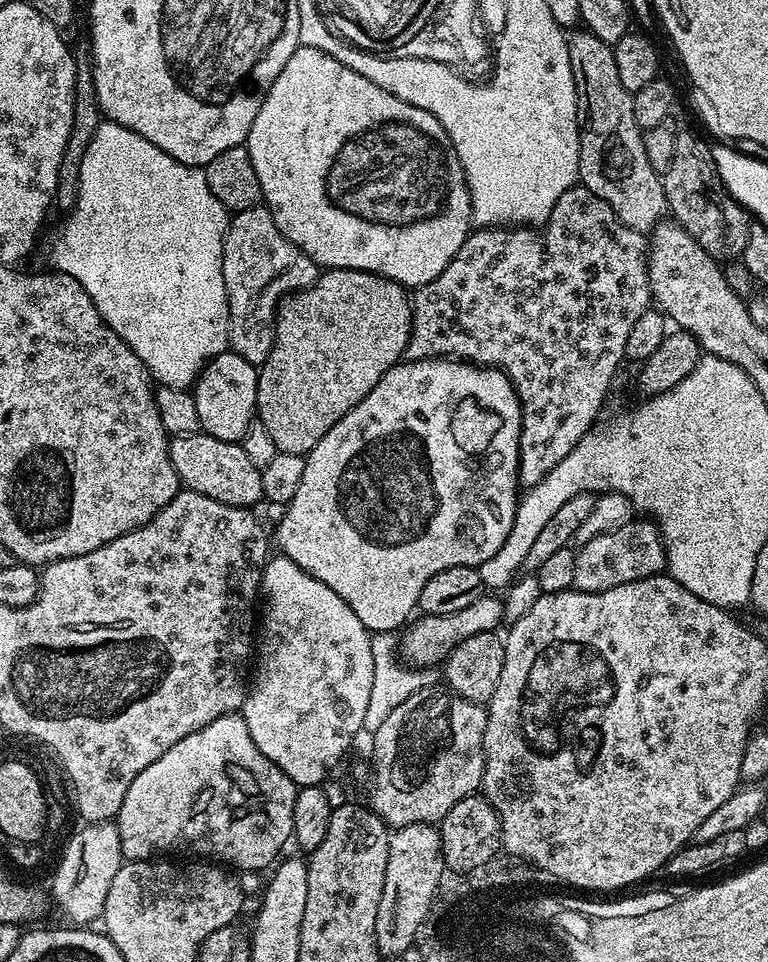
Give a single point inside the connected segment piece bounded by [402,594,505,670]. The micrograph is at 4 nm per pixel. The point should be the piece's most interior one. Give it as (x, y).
(430, 641)

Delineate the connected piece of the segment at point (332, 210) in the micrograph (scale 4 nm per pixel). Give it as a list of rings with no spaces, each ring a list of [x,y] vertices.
[[[301,46],[294,50],[294,54],[290,54],[290,62],[286,62],[286,66],[282,66],[282,74],[274,78],[274,86],[270,86],[258,110],[258,118],[254,118],[254,126],[250,126],[246,147],[250,162],[254,162],[254,170],[258,173],[263,203],[270,210],[278,230],[282,230],[284,237],[294,242],[294,246],[298,246],[298,250],[305,252],[321,269],[349,268],[373,272],[376,276],[404,285],[405,289],[415,290],[438,278],[438,274],[446,270],[446,266],[460,253],[462,242],[473,227],[466,174],[446,130],[442,130],[442,122],[438,122],[434,114],[402,102],[402,98],[394,98],[394,94],[386,94],[382,86],[374,86],[374,82],[362,78],[362,74],[354,74],[350,66],[342,66],[342,62],[330,58],[330,54],[322,50]]]

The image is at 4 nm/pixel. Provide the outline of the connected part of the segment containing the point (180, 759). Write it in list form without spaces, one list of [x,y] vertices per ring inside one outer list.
[[[243,715],[223,716],[202,726],[202,730],[182,738],[182,742],[170,746],[170,750],[166,750],[166,754],[162,754],[162,758],[158,758],[158,762],[150,762],[150,766],[146,766],[146,770],[142,770],[142,774],[138,774],[138,778],[134,778],[134,782],[130,782],[130,790],[126,790],[126,802],[122,802],[122,810],[116,815],[114,821],[120,835],[124,860],[151,860],[157,854],[172,854],[168,852],[176,852],[179,848],[193,848],[194,851],[204,855],[201,857],[211,858],[213,861],[224,866],[231,866],[233,869],[241,868],[244,872],[256,872],[259,868],[264,867],[267,869],[281,855],[281,853],[279,854],[280,847],[292,840],[294,798],[297,791],[298,786],[295,782],[281,768],[274,766],[274,762],[270,762],[270,758],[266,758],[266,754],[262,754],[262,750],[258,750],[258,746],[254,746],[254,738],[250,738],[250,730],[246,726]]]

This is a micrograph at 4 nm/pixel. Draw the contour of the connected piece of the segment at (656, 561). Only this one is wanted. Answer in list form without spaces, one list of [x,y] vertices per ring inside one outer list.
[[[633,518],[622,530],[614,530],[614,534],[602,534],[602,538],[590,538],[590,542],[579,545],[572,588],[578,592],[605,592],[626,582],[659,576],[667,563],[659,528],[651,519]]]

